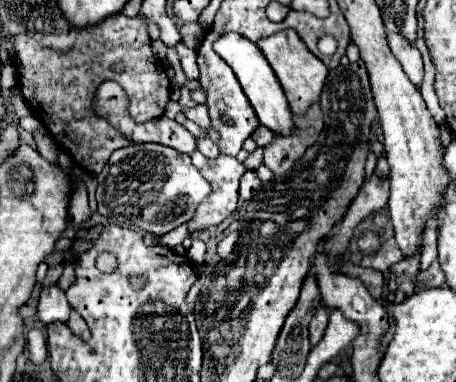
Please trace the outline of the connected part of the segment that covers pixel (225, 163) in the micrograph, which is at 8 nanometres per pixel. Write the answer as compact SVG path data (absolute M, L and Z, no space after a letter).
M220 155L208 161L206 167L200 169L204 179L210 183L212 191L204 199L204 203L198 205L194 217L188 221L190 235L194 231L220 225L228 215L236 211L238 181L244 175L244 171L246 167L236 157L228 157L228 155Z

